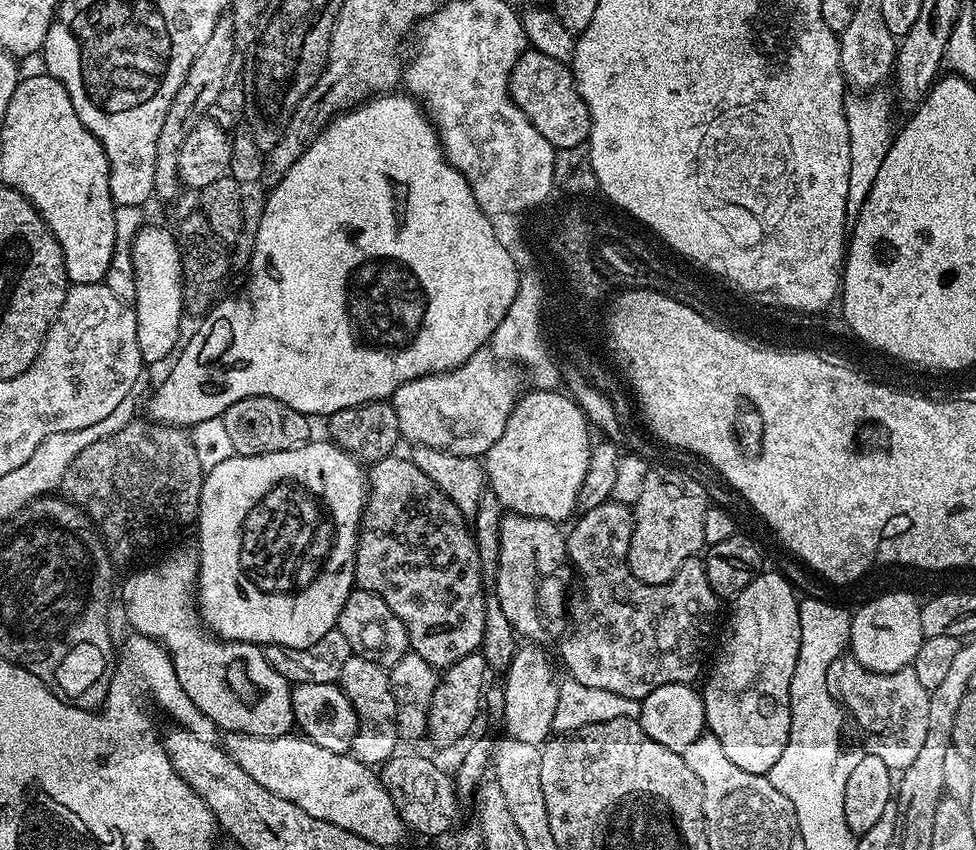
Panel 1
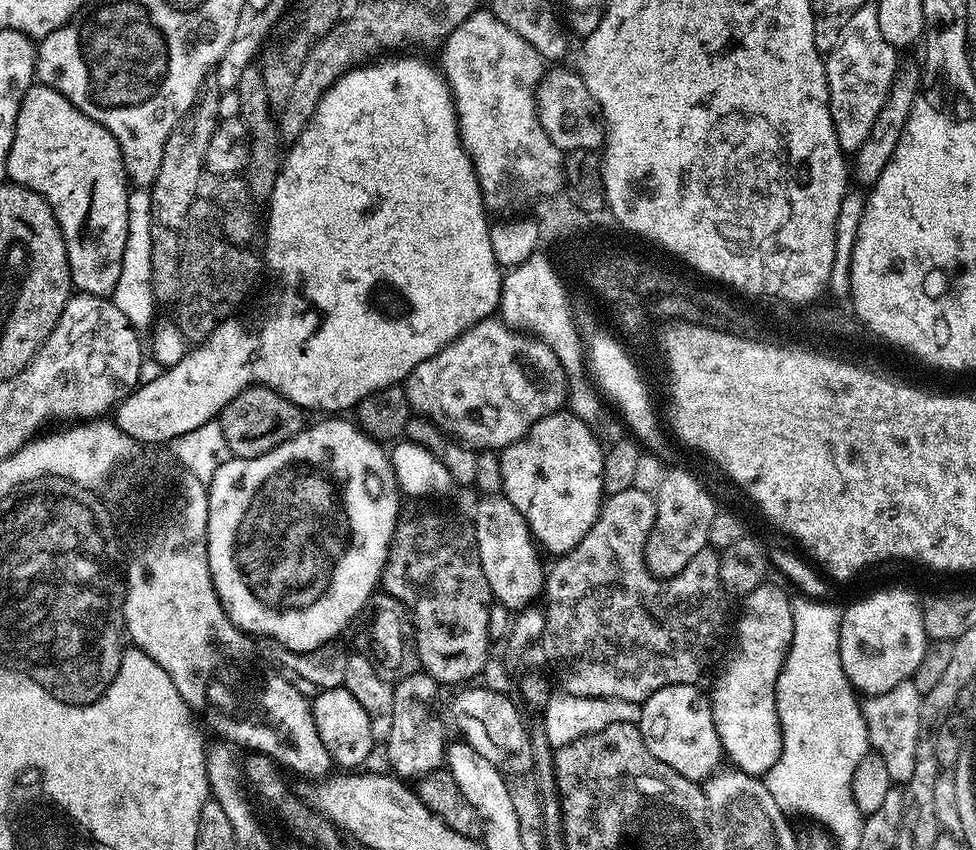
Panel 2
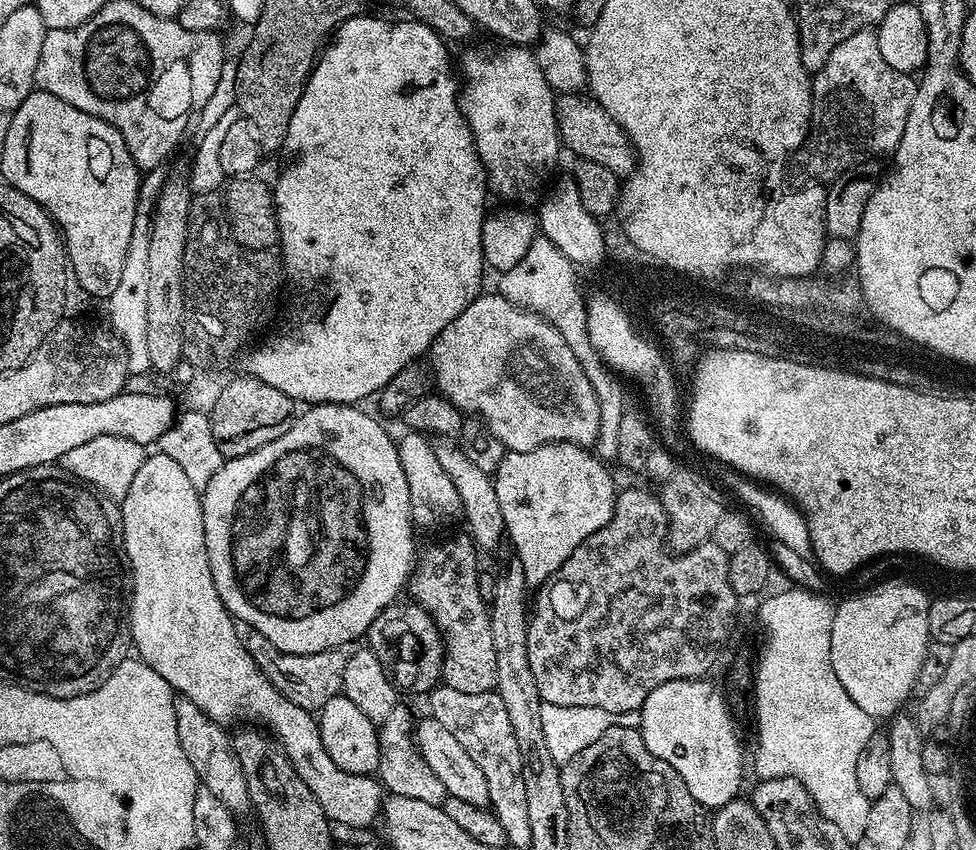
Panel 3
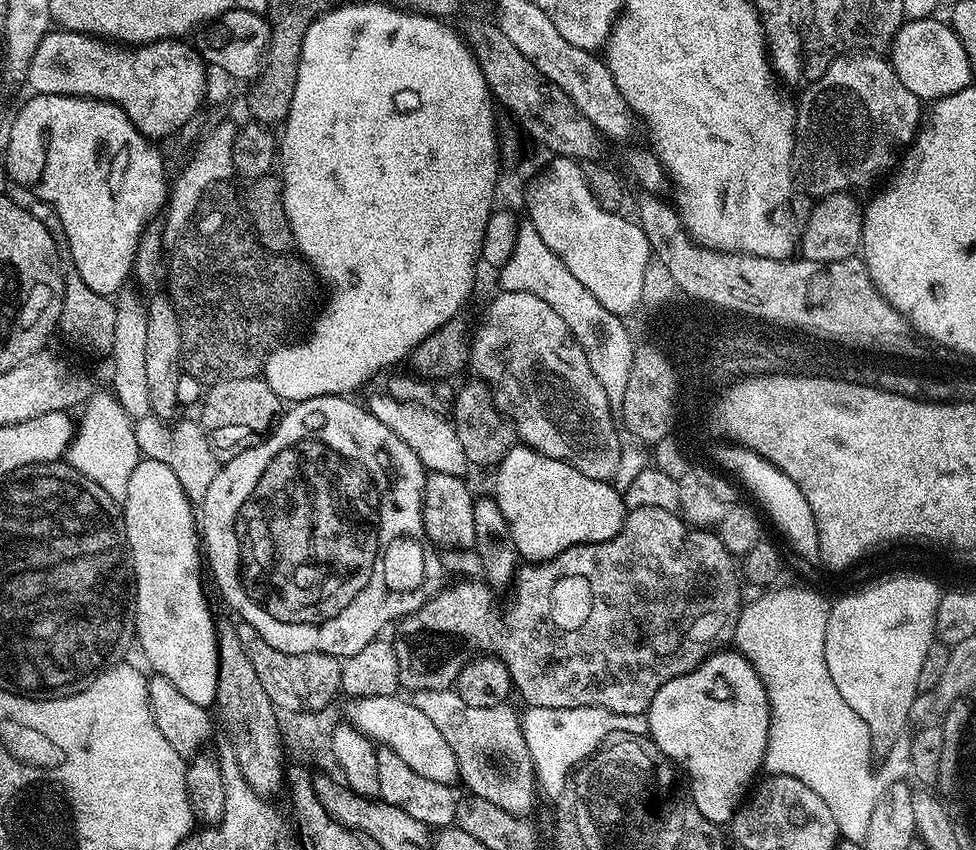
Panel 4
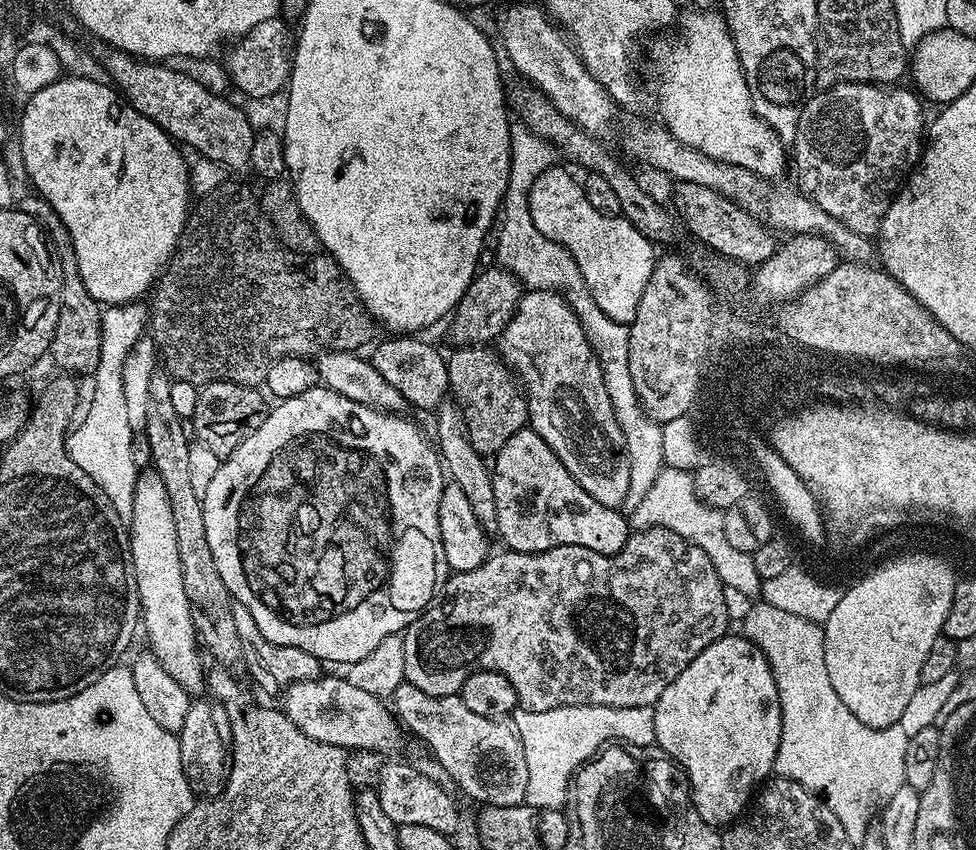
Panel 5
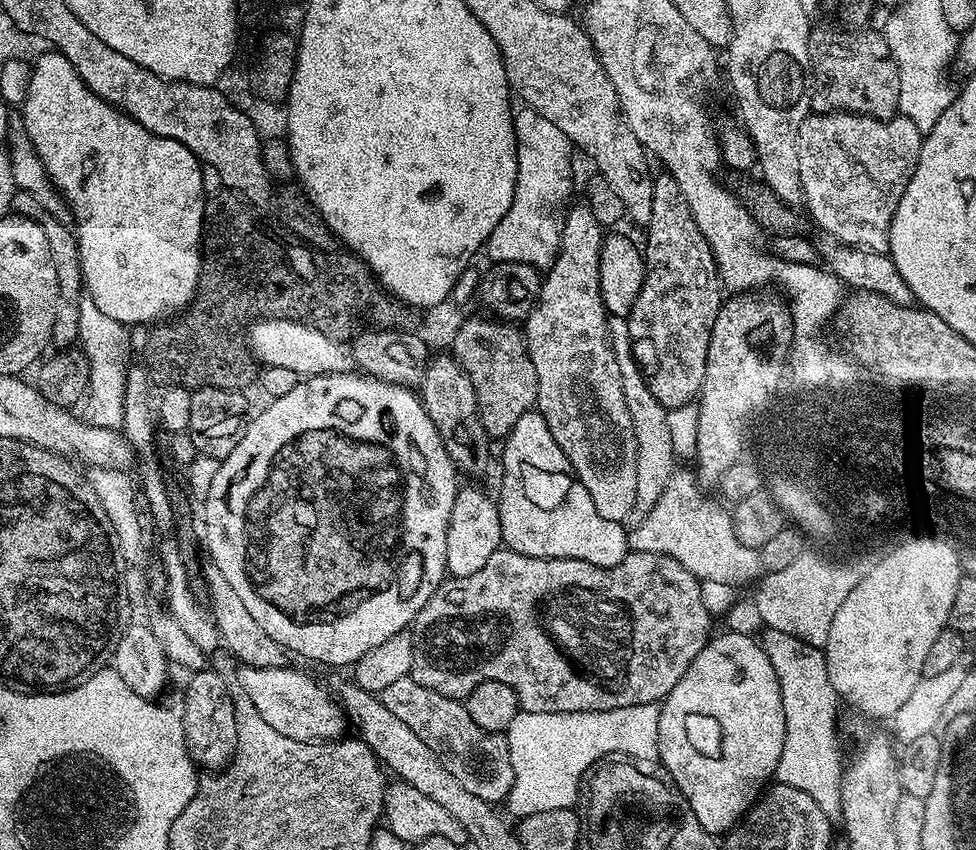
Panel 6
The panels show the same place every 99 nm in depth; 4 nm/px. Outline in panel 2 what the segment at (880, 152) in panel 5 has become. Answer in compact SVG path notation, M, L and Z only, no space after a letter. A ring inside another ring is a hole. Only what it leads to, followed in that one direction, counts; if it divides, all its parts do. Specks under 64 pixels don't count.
M872 2L854 10L854 15L850 17L850 22L846 22L838 42L827 53L824 65L830 90L830 114L834 118L838 142L845 153L855 153L868 142L871 127L898 75L896 56L898 49L890 46L886 38L882 38L882 30L878 27L878 10Z

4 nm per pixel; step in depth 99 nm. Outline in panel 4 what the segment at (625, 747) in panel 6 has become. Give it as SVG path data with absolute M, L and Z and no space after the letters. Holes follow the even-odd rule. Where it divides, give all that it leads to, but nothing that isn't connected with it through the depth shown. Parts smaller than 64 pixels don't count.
M525 707L520 717L520 729L530 750L539 791L551 798L559 798L564 793L564 783L572 775L572 769L592 755L607 736L616 732L648 736L648 718L647 715L614 714L605 708Z

